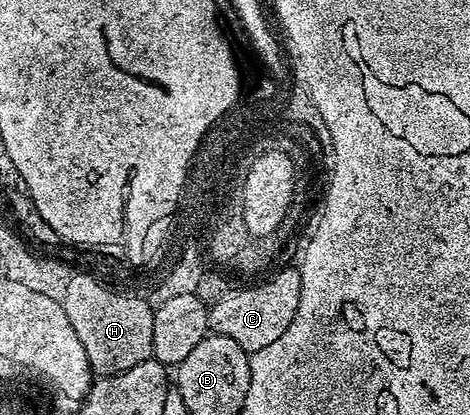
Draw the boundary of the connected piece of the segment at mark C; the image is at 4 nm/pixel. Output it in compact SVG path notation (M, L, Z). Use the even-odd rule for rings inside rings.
M297 267L282 268L263 284L250 284L247 288L236 286L231 294L209 305L209 331L216 336L232 338L248 354L264 350L288 330L292 318L296 318L296 306L300 306L300 274Z

